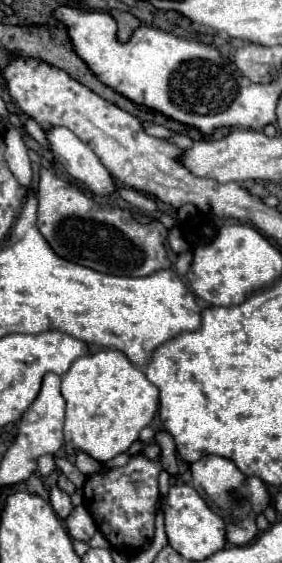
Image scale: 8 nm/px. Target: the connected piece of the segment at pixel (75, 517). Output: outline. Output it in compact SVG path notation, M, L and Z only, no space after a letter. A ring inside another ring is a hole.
M77 506L71 512L71 516L65 520L65 524L67 524L71 538L75 538L75 540L89 540L97 532L91 516L87 514L87 510L83 506Z

